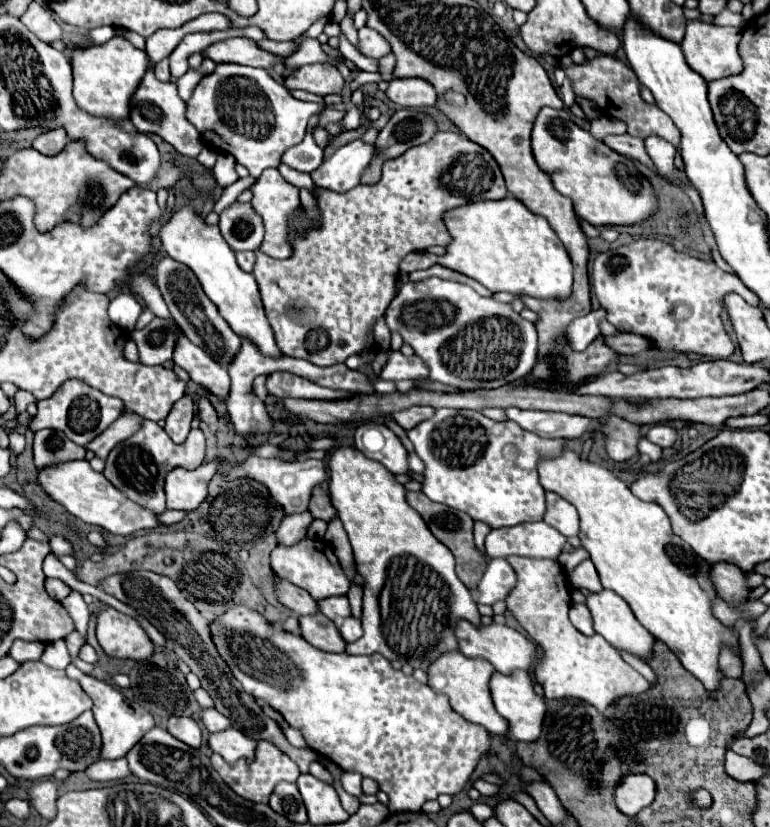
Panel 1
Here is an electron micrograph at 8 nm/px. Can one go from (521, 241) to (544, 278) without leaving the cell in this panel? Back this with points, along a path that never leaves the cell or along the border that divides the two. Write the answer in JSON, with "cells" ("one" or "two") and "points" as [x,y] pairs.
{"cells":"one","points":[[531,259]]}

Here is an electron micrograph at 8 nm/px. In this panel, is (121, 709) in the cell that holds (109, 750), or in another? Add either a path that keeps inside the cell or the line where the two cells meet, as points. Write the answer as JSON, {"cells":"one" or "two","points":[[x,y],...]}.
{"cells":"one","points":[[111,749]]}

